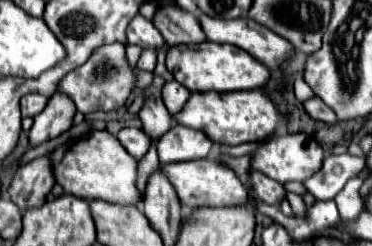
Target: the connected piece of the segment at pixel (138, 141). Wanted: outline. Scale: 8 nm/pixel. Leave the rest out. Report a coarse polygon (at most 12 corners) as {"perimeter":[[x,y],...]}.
{"perimeter":[[137,127],[121,129],[117,139],[137,159],[149,149],[149,135]]}

